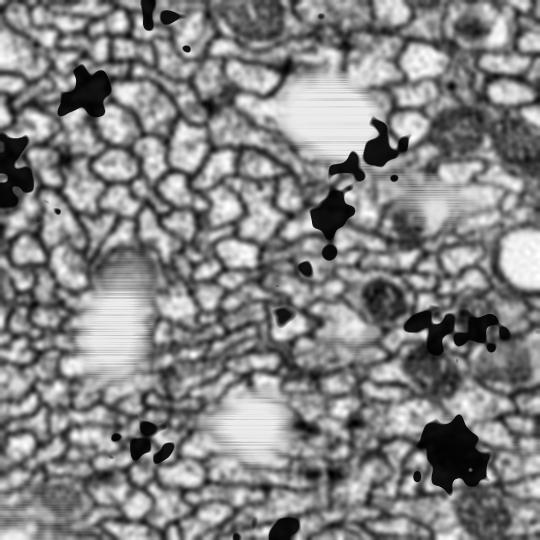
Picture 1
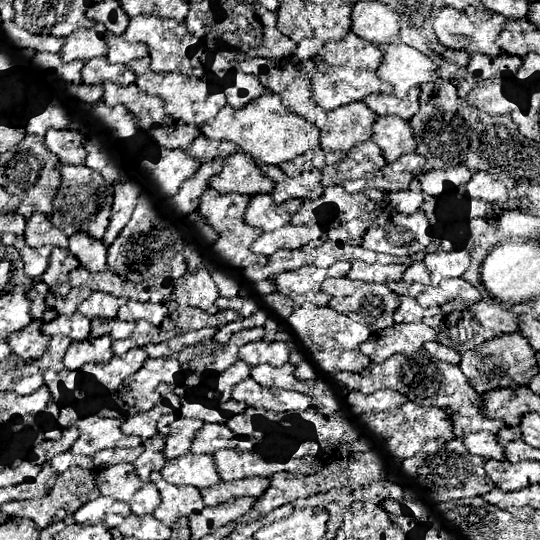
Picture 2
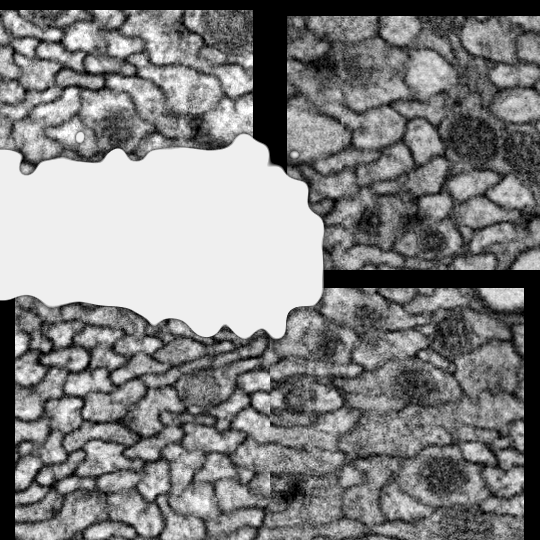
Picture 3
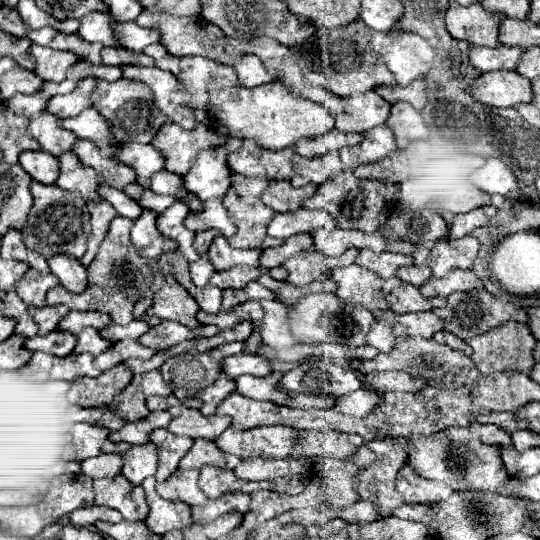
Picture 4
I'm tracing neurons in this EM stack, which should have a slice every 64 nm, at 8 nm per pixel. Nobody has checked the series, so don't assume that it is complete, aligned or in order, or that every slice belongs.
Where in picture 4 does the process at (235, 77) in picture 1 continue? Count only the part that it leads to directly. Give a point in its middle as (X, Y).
(251, 73)

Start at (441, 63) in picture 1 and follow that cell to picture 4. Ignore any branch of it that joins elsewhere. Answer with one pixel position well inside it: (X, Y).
(409, 57)

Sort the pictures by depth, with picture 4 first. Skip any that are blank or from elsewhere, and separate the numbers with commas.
4, 3, 2, 1

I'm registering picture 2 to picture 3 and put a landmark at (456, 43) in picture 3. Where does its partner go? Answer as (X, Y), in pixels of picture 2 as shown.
(431, 34)

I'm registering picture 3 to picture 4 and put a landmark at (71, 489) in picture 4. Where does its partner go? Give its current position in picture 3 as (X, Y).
(85, 505)

